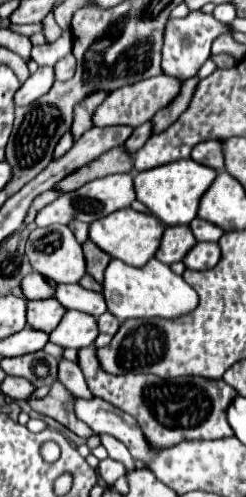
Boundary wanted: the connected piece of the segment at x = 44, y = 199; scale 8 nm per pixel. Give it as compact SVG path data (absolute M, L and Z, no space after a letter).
M49 189L49 191L41 193L41 195L33 201L33 205L31 205L31 209L29 209L27 217L25 217L25 223L31 223L31 221L35 219L35 215L37 215L37 211L41 211L45 205L49 205L51 199L57 199L57 195L59 195L57 189Z

